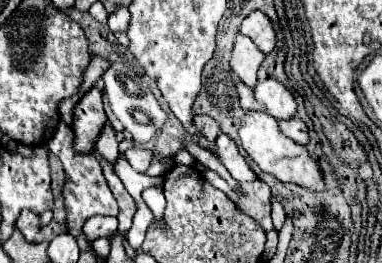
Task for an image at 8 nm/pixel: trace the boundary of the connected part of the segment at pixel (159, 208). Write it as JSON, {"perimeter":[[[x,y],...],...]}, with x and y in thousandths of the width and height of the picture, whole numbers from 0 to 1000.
{"perimeter":[[[385,715],[374,730],[374,760],[380,776],[395,791],[406,837],[416,844],[421,867],[432,867],[432,844],[427,844],[427,798],[432,798],[432,745],[427,745],[427,722],[421,715]]]}

